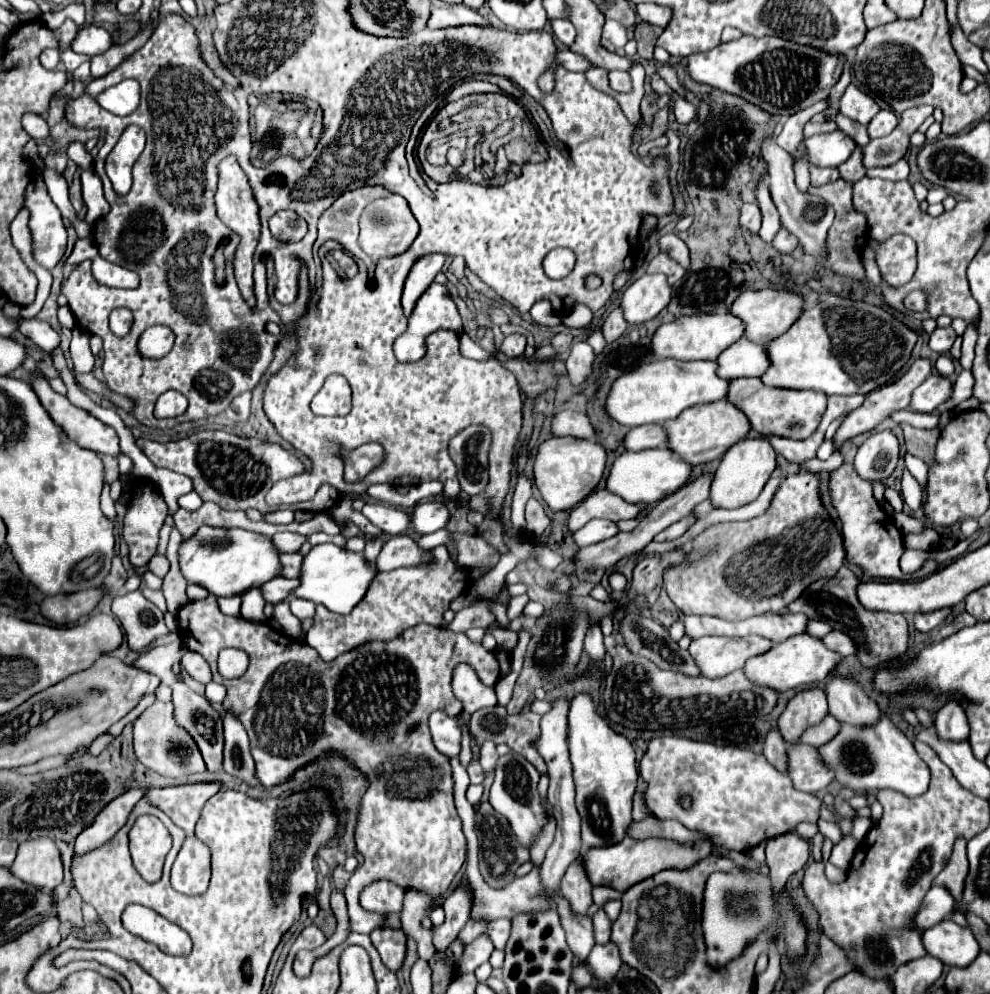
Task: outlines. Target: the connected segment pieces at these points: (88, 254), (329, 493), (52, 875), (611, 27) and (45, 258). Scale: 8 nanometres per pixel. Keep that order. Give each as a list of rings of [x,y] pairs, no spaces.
[[[78,239],[70,256],[66,259],[65,264],[78,265],[84,260],[93,261],[95,257],[100,257],[98,248],[91,239]]]
[[[321,485],[315,493],[315,499],[305,501],[305,503],[295,503],[293,511],[311,511],[311,513],[323,513],[329,511],[337,503],[337,491],[331,485]]]
[[[41,837],[21,843],[11,875],[37,889],[53,889],[63,883],[63,865],[53,839]]]
[[[605,21],[603,37],[609,39],[619,49],[619,47],[623,47],[627,43],[627,29],[617,21]]]
[[[39,173],[31,179],[31,183],[25,189],[25,209],[29,211],[33,257],[45,269],[53,269],[65,255],[67,229]]]

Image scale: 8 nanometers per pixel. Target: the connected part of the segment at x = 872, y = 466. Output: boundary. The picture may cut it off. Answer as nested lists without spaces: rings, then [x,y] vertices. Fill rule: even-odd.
[[[885,429],[869,435],[855,455],[855,469],[867,481],[887,479],[899,459],[899,441],[893,431]]]

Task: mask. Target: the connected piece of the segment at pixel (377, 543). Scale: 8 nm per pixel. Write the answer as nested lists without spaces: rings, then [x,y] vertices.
[[[369,539],[365,545],[365,551],[363,551],[363,557],[367,557],[367,561],[373,563],[381,551],[381,545],[383,545],[383,539]]]

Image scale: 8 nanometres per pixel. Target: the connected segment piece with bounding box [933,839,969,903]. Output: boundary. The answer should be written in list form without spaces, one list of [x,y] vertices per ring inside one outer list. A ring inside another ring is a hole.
[[[957,839],[947,867],[933,881],[933,885],[947,887],[947,891],[955,897],[955,903],[961,903],[961,899],[963,899],[963,885],[965,885],[965,877],[969,873],[969,861],[967,861],[965,845],[967,845],[965,839],[963,841]]]

